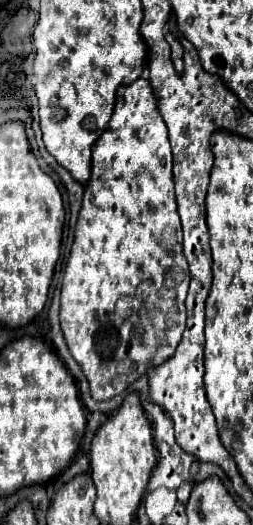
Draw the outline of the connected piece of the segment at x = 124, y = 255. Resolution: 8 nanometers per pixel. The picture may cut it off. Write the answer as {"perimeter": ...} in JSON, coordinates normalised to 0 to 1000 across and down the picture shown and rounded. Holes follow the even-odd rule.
{"perimeter":[[[573,150],[526,154],[518,162],[494,166],[486,181],[470,181],[470,185],[478,185],[478,192],[455,196],[423,246],[368,276],[360,341],[336,352],[328,402],[296,429],[296,455],[289,455],[289,470],[281,470],[281,486],[273,486],[273,497],[257,509],[249,547],[241,547],[241,627],[249,627],[281,676],[296,680],[296,688],[320,695],[336,718],[352,722],[360,752],[391,764],[423,764],[423,760],[486,749],[510,730],[526,730],[565,710],[581,710],[597,699],[621,699],[628,691],[644,691],[644,684],[668,684],[684,676],[684,669],[715,646],[723,623],[731,623],[731,566],[739,566],[739,550],[747,550],[747,509],[739,509],[739,497],[731,497],[731,486],[715,474],[723,470],[715,467],[715,425],[708,425],[708,410],[700,410],[700,394],[692,394],[692,364],[684,364],[684,333],[676,333],[676,280],[668,280],[668,265],[660,265],[660,242],[621,211],[621,192],[613,192],[589,154],[573,154]],[[644,554],[676,566],[668,581],[652,570],[652,585],[636,573]]]}

